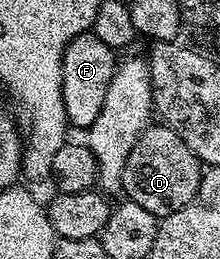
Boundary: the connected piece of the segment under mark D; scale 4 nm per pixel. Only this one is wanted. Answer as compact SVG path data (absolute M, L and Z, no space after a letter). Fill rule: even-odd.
M167 124L156 125L146 127L142 136L138 136L138 144L130 148L130 156L126 156L126 168L122 168L122 190L127 201L142 204L146 212L159 220L197 201L202 163L178 132Z

